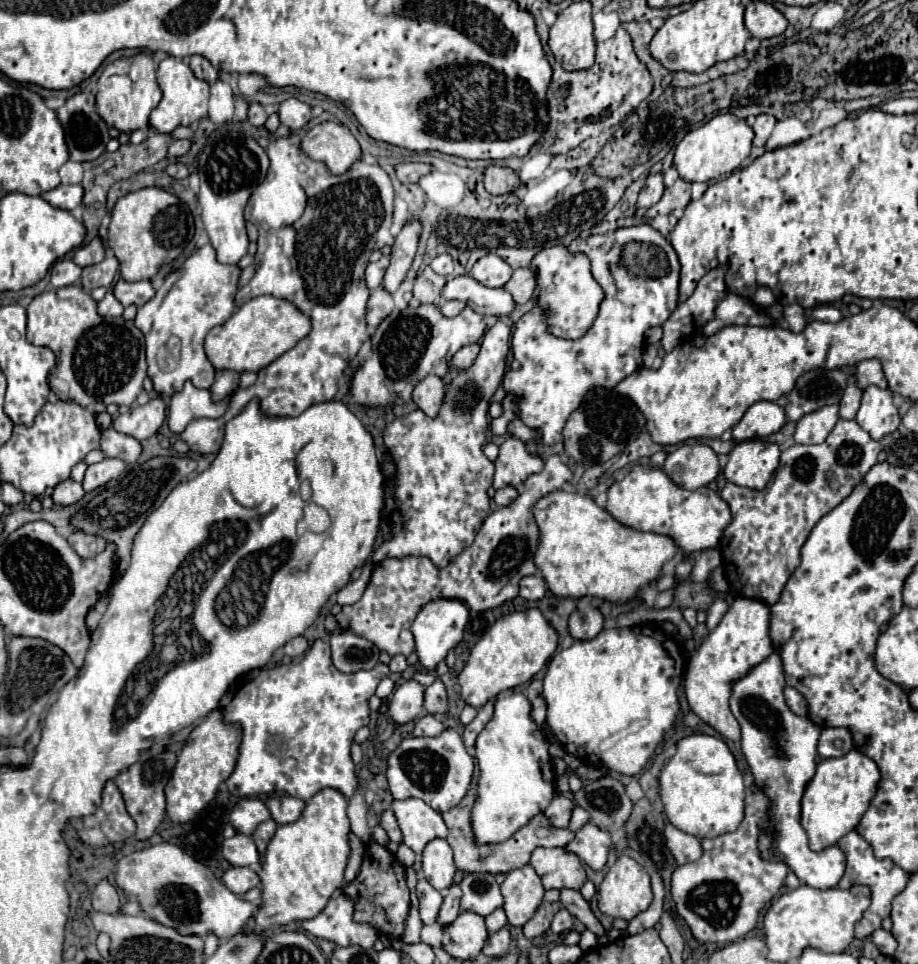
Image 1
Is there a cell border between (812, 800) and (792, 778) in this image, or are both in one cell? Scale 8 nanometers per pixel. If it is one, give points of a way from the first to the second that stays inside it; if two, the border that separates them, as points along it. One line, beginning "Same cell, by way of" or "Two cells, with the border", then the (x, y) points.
Two cells, with the border (819, 760), (814, 777), (806, 784), (806, 789), (801, 799), (799, 821), (802, 828), (806, 831), (808, 840)

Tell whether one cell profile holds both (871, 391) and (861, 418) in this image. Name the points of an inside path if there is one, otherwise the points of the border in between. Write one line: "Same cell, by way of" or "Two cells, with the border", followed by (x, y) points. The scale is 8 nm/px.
Same cell, by way of (875, 407), (861, 417)

